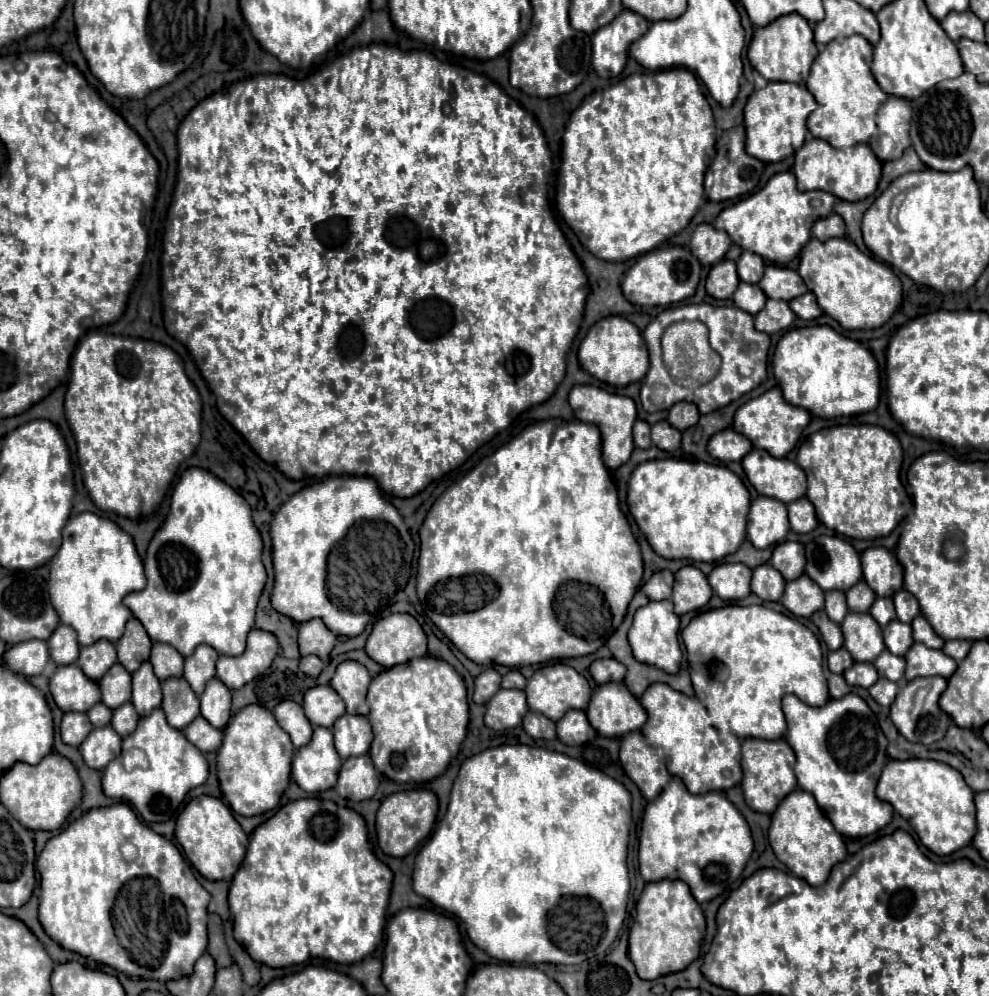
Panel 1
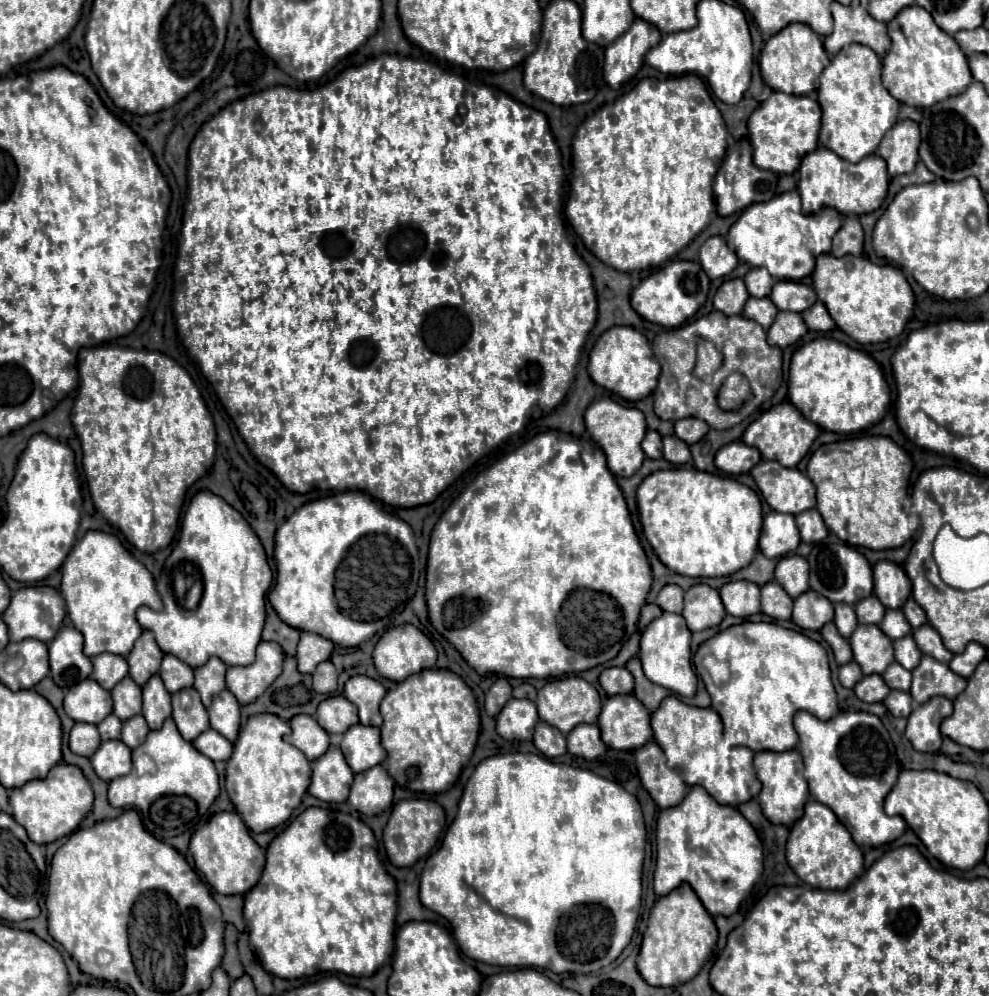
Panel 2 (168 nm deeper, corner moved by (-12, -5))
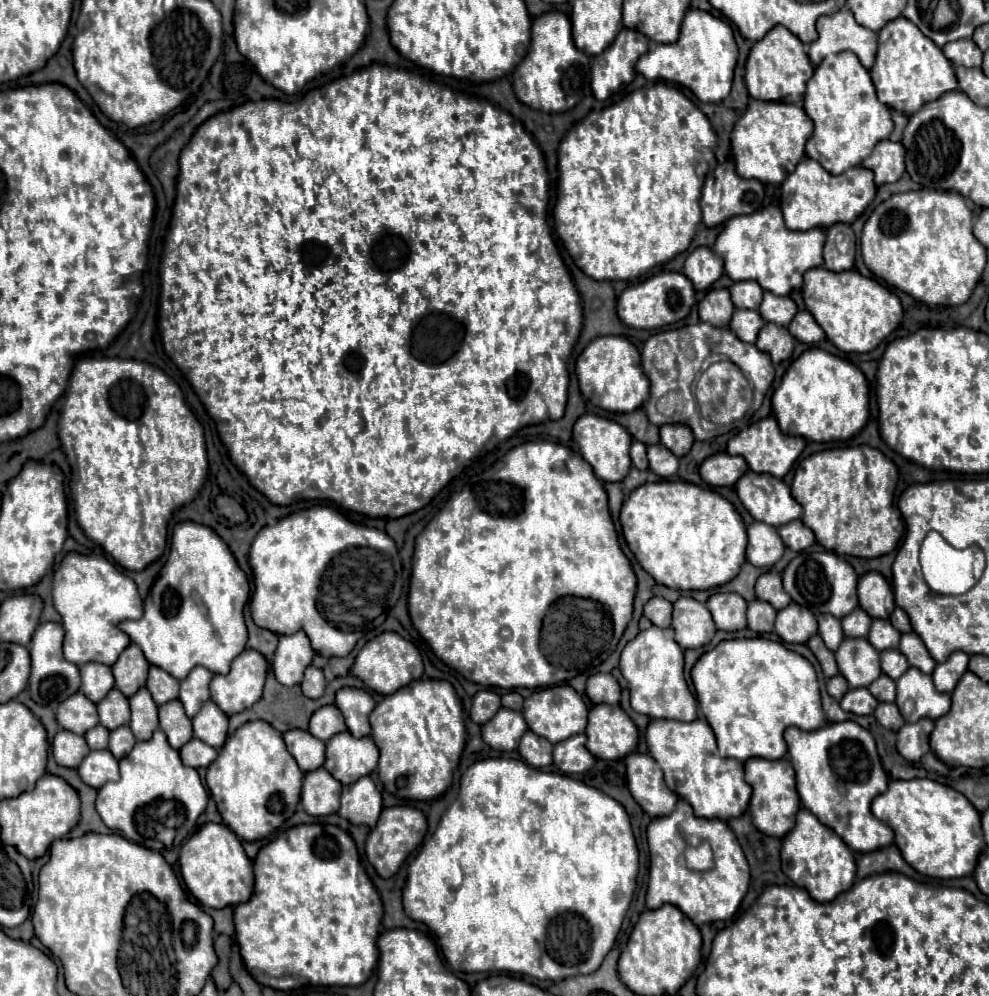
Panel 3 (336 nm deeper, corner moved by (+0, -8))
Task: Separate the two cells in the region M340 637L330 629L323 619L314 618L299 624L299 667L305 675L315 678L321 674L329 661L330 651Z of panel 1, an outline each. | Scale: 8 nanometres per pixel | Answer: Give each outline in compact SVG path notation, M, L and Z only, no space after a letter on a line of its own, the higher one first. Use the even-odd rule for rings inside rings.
M314 618L299 624L299 651L301 656L314 654L324 663L330 659L330 651L334 649L340 637L330 629L323 619Z
M314 654L299 657L299 667L301 671L305 675L312 676L312 678L319 676L325 666L326 663Z

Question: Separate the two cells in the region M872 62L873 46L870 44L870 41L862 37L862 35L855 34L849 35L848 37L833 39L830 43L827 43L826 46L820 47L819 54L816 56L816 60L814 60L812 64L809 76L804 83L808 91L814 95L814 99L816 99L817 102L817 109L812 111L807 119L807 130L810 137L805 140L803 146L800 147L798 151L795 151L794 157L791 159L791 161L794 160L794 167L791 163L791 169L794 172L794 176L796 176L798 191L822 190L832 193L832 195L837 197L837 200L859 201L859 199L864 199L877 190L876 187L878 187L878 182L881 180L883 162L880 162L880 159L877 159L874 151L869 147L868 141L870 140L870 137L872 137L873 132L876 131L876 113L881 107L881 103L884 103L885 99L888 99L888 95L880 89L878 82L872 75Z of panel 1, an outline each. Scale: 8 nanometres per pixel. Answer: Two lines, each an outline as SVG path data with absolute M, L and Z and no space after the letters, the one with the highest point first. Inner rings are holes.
M862 35L833 39L820 47L805 87L814 95L817 109L807 119L808 135L828 141L832 147L851 147L867 143L876 131L876 113L888 99L871 70L873 46Z
M808 137L804 144L798 151L795 151L794 167L791 163L791 169L794 172L797 180L798 191L812 191L822 190L832 193L837 197L837 200L844 201L859 201L869 195L872 195L878 187L878 182L881 180L881 173L883 168L883 162L877 159L874 151L869 147L867 143L857 143L857 145L851 145L851 147L832 147L828 141L824 139L817 139Z

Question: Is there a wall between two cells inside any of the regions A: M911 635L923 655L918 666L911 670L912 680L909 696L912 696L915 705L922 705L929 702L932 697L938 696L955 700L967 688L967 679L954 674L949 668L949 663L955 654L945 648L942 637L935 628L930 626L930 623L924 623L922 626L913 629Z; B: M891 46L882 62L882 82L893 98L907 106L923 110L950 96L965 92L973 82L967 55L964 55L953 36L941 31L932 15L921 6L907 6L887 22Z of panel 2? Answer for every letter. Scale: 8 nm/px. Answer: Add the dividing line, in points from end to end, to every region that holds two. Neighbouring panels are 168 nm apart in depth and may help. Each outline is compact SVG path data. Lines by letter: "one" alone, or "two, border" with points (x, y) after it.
A: two, border (923, 655), (929, 655), (941, 662), (948, 663)
B: one

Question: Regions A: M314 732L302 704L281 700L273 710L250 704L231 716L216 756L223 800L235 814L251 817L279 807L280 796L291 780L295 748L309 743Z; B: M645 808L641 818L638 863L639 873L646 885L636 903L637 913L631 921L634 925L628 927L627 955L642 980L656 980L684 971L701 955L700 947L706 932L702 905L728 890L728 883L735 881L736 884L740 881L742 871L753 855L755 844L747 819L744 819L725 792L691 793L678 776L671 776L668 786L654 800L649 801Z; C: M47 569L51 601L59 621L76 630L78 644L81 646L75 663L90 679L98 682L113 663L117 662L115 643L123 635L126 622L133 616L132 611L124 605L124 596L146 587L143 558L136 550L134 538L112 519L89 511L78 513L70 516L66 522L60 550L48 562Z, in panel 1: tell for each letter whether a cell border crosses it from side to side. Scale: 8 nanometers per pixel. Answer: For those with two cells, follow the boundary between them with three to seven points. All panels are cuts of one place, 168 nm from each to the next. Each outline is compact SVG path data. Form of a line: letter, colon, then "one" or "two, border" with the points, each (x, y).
A: two, border (271, 710), (275, 720), (288, 735), (295, 747)
B: two, border (646, 882), (662, 878), (680, 878), (687, 884), (689, 892), (701, 905)
C: two, border (114, 644), (106, 638), (99, 638), (90, 644), (81, 646)

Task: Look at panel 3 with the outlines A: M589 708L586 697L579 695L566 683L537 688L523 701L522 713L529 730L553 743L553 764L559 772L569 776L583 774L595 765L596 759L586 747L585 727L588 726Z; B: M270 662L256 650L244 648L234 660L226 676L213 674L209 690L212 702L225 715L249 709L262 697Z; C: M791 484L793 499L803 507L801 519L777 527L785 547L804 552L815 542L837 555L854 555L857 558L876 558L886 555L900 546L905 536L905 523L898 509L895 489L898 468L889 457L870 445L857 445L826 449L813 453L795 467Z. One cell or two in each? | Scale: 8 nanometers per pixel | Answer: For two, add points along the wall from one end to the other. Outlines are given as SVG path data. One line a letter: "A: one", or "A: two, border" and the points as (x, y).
A: two, border (584, 733), (577, 732), (553, 744)
B: one
C: two, border (801, 519), (810, 529), (817, 541)

